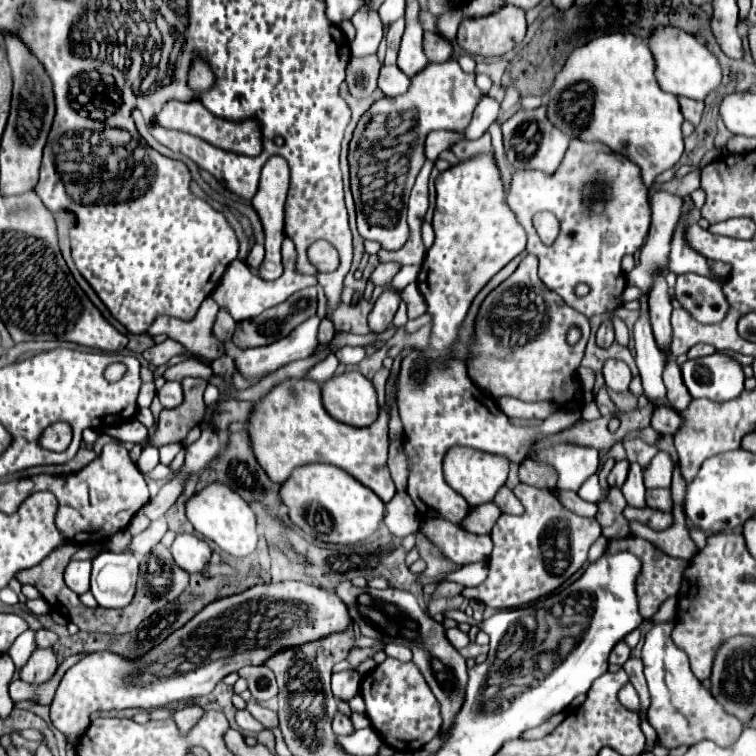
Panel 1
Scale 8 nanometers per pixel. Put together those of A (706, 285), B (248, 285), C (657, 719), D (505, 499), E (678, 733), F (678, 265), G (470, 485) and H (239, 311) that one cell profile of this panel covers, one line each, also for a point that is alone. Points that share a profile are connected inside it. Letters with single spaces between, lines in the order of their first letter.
A
B H
C E
D
F
G

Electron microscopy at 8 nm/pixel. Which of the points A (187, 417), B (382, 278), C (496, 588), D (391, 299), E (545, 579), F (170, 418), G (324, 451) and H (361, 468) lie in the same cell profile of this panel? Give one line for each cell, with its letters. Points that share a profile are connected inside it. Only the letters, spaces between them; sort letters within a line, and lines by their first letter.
A F
B
C E
D
G H

